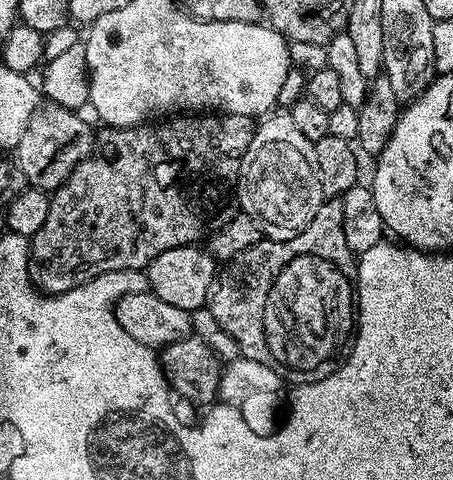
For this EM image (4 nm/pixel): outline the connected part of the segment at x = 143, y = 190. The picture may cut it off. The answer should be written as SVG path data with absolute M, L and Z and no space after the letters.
M184 114L179 118L168 118L163 122L145 122L136 125L135 128L109 128L101 127L94 136L94 151L88 159L82 161L77 168L66 178L66 182L50 196L50 214L46 214L46 222L38 229L38 234L30 237L28 246L28 276L32 283L45 294L65 292L71 288L77 288L107 272L119 274L135 273L147 269L148 263L158 254L162 254L171 248L195 245L226 222L230 222L238 215L238 193L236 191L236 179L240 176L240 159L246 154L246 146L250 146L252 136L256 132L256 124L253 117L242 114Z

